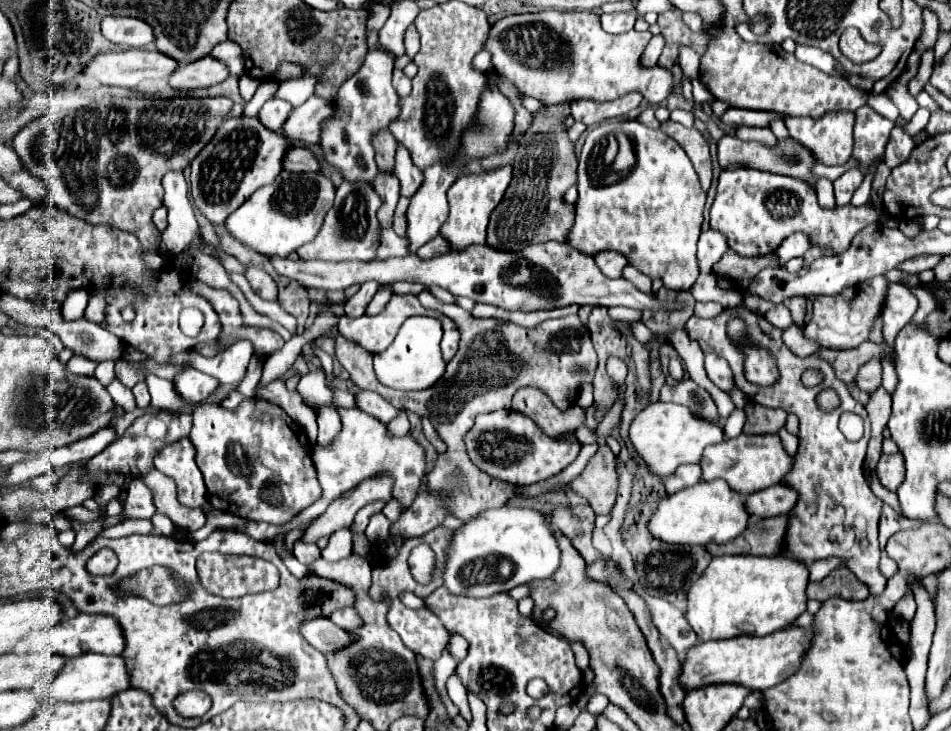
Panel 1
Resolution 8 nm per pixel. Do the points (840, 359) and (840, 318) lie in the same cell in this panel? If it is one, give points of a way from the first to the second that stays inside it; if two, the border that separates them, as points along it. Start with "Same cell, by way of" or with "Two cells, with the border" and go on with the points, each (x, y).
Two cells, with the border (821, 347), (832, 350), (851, 350), (854, 348), (858, 348), (858, 346), (861, 346), (864, 342), (868, 341)

